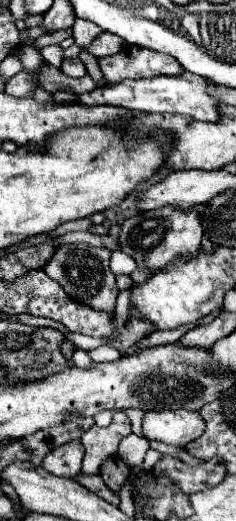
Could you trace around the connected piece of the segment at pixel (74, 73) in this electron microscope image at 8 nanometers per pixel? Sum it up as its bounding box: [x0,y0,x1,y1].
[62,57,86,77]

